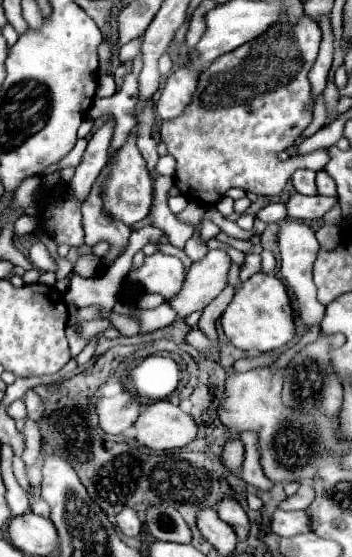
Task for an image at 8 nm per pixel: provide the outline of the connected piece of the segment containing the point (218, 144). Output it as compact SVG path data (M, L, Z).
M308 16L298 26L284 20L260 38L216 58L200 74L194 100L184 114L160 124L168 154L176 158L176 186L182 196L202 206L216 204L230 188L274 196L284 190L295 170L324 170L328 162L324 148L287 161L278 160L278 154L312 122L308 72L318 56L320 40L322 32Z

